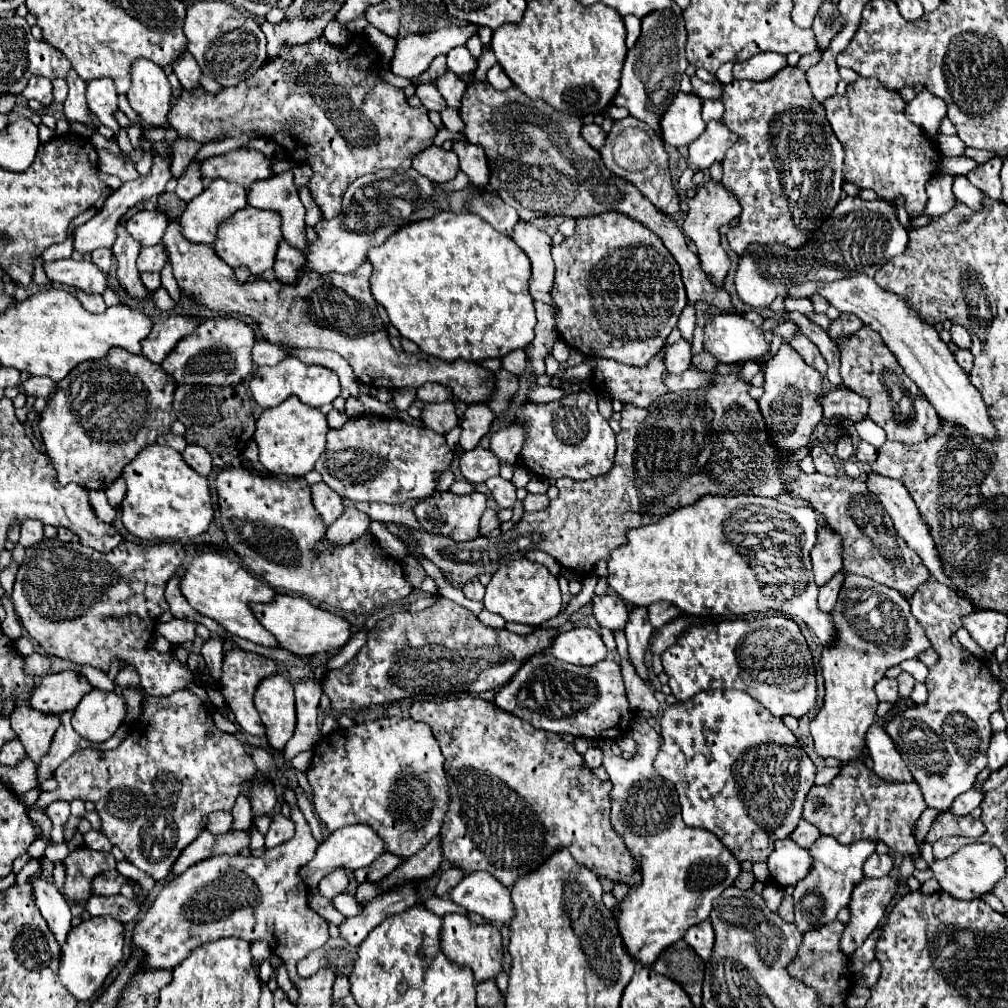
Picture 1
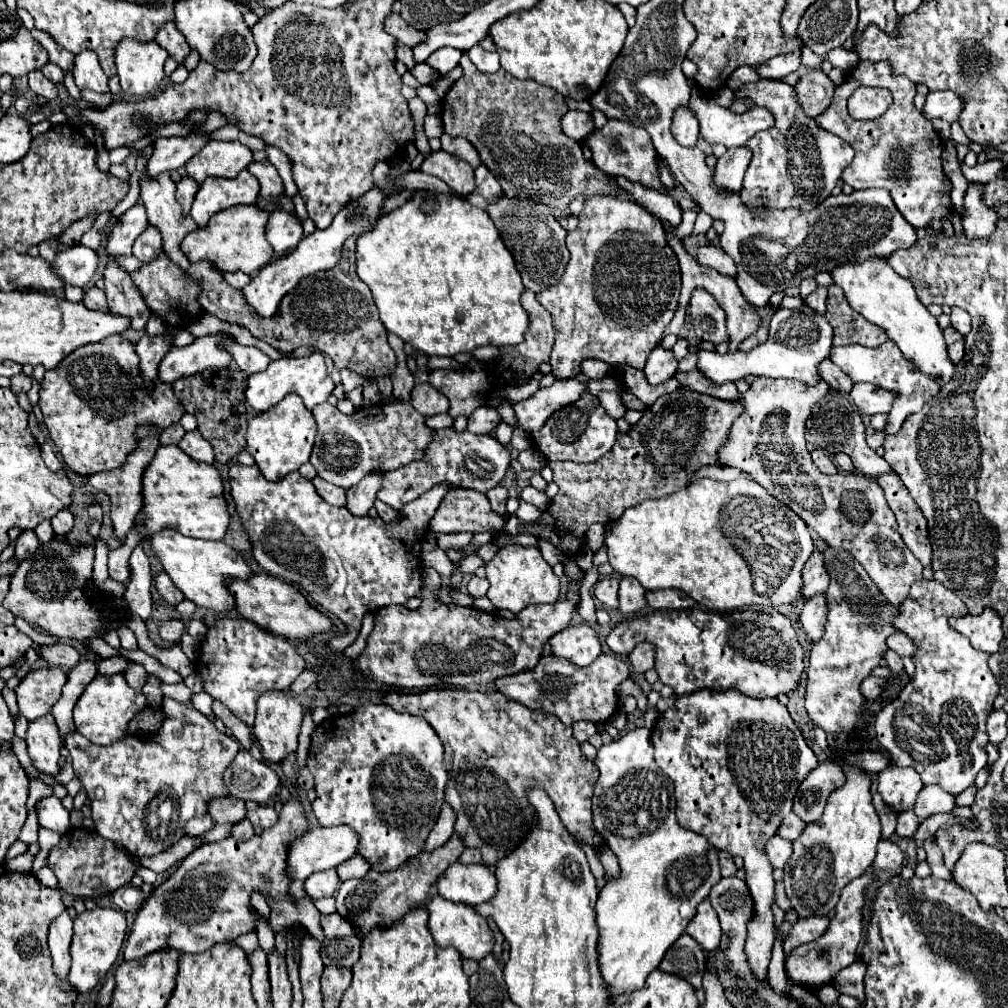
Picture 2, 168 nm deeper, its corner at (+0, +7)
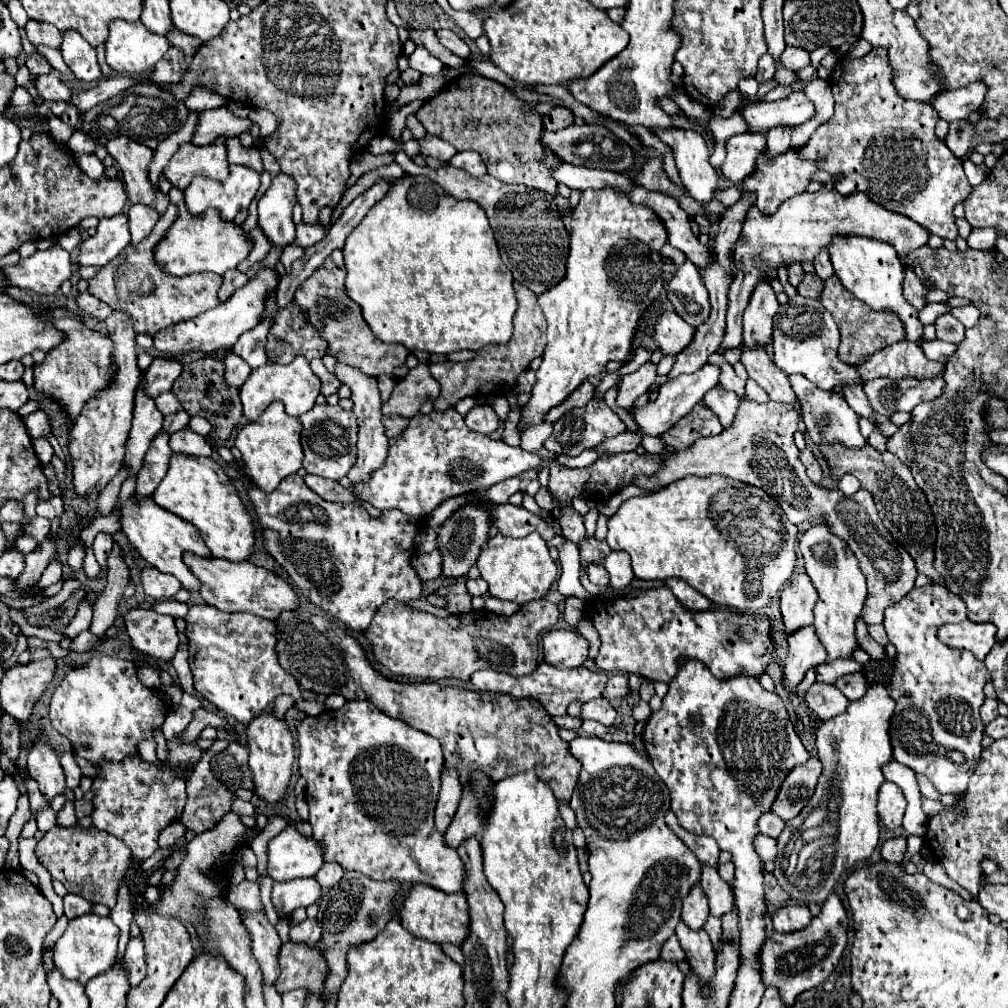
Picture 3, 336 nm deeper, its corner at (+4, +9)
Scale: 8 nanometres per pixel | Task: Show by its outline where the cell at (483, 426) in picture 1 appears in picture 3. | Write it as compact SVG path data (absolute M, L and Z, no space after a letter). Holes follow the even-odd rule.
M475 405L467 417L465 417L465 423L469 429L477 431L477 433L483 433L483 435L489 435L493 433L497 427L499 427L499 417L497 413L491 409L491 405Z

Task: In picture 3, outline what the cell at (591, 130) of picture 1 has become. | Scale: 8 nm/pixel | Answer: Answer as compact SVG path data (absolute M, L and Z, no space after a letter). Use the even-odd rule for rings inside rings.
M555 107L543 117L543 127L547 131L559 131L559 129L565 129L565 127L573 125L573 121L575 121L575 115L569 109Z

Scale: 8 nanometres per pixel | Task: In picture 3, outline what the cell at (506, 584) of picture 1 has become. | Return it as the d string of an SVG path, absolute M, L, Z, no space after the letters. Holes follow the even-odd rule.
M501 533L491 537L481 549L477 567L481 571L481 579L485 579L489 583L489 593L493 597L505 599L505 601L515 601L519 605L545 597L557 577L557 565L551 559L547 543L543 541L543 537L539 533L529 533L523 539L505 537Z

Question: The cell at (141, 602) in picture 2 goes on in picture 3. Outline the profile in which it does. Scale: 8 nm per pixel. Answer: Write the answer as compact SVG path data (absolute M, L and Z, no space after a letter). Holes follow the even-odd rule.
M157 433L155 441L151 441L151 449L147 451L147 457L143 459L143 469L137 473L137 489L141 497L147 497L149 493L155 491L155 485L163 479L163 473L167 473L167 461L171 457L171 447L169 447L169 435L167 433Z

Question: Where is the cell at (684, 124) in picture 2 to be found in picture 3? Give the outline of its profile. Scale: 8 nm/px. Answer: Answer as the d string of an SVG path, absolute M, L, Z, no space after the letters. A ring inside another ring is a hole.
M654 128L653 132L665 143L673 149L673 155L675 155L675 167L679 171L679 177L683 181L683 187L689 191L689 195L705 205L709 203L715 193L719 191L719 179L721 175L717 173L717 169L709 163L709 147L707 147L707 141L701 133L697 133L695 129L660 129Z

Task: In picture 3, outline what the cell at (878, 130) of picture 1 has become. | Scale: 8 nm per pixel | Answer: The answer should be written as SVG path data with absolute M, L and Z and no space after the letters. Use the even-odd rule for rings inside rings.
M873 47L865 57L859 59L841 57L831 73L831 87L835 95L835 115L819 125L809 143L797 151L799 159L811 161L817 169L827 171L831 177L835 177L833 187L841 195L847 197L851 193L865 193L867 197L871 197L871 201L913 219L929 233L935 233L941 239L955 241L957 225L953 209L957 203L963 203L969 197L973 187L963 173L961 161L935 135L935 123L939 115L931 107L931 103L907 101L897 95L891 81L887 51L883 47Z

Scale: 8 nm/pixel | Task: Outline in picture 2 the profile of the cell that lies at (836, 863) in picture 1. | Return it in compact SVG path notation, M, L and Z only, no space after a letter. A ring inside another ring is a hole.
M843 767L843 771L847 775L845 785L835 789L829 795L823 817L815 823L809 823L805 827L805 831L801 833L801 837L793 841L793 855L785 867L785 879L783 879L785 891L791 901L791 907L799 913L799 917L827 915L837 905L841 889L855 877L863 875L875 859L875 849L877 849L877 843L881 837L881 825L879 825L879 815L875 813L875 807L871 803L871 793L869 793L871 779L865 771L861 771L857 767Z

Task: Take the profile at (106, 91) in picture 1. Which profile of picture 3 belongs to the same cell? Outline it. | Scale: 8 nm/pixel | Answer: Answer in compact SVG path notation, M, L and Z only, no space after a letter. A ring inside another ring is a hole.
M73 29L63 33L63 43L61 43L61 53L63 61L67 67L73 71L73 75L79 81L95 81L101 77L101 69L97 63L97 53L95 47L91 47L79 33Z

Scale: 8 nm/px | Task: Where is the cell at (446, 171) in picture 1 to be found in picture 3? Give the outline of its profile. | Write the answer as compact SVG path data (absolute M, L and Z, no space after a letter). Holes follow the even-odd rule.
M403 140L398 142L396 162L410 175L427 175L429 179L437 181L449 195L457 199L475 201L489 217L491 229L495 233L501 259L507 269L513 273L513 279L527 285L537 295L555 287L567 271L567 253L569 253L569 233L561 221L557 211L555 197L543 193L539 189L527 189L523 185L505 185L491 175L471 177L467 171L455 169L451 165L431 169L415 164L402 149Z

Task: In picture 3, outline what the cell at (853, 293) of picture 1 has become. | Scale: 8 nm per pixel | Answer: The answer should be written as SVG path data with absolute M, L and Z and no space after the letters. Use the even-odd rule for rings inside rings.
M855 235L833 237L833 241L829 245L829 255L831 255L831 263L835 267L835 273L839 275L845 289L849 289L861 301L865 301L871 309L889 309L889 311L897 313L901 317L901 321L905 323L907 339L921 343L923 325L917 317L917 309L913 309L903 297L903 287L901 287L903 265L899 261L895 249L891 249L891 245L869 239L869 237L855 237Z

